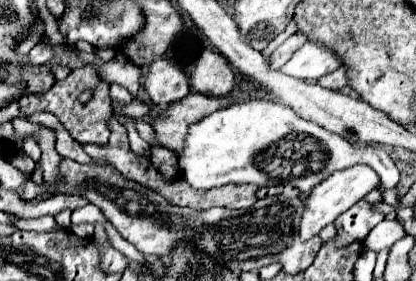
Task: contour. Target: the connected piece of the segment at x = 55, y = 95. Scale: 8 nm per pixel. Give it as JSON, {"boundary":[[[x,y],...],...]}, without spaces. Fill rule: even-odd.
{"boundary":[[[84,66],[84,68],[76,68],[72,70],[72,74],[62,80],[56,82],[48,92],[44,94],[32,94],[32,96],[24,96],[20,102],[20,108],[24,114],[34,114],[34,112],[50,112],[54,114],[64,128],[80,142],[94,142],[94,144],[106,144],[110,130],[106,126],[106,120],[112,116],[112,108],[110,108],[110,96],[108,96],[108,82],[100,80],[96,74],[94,66]],[[84,88],[92,88],[94,90],[94,98],[84,106],[78,102],[78,94]]]}

